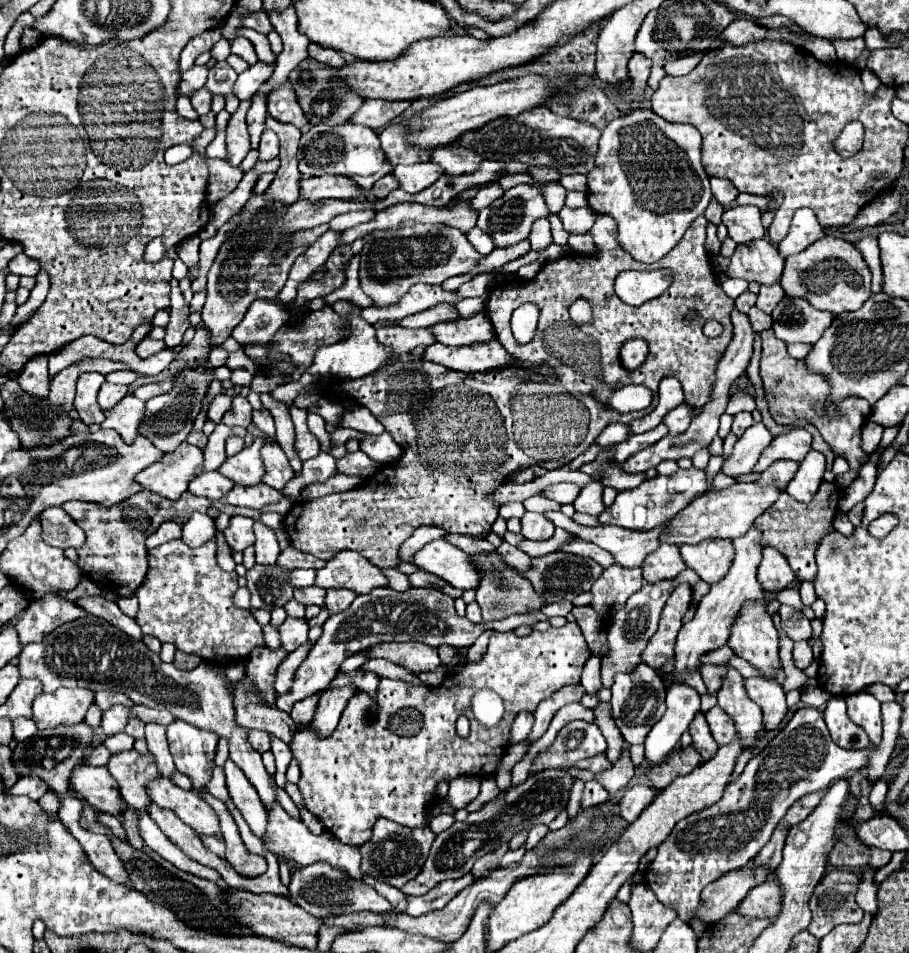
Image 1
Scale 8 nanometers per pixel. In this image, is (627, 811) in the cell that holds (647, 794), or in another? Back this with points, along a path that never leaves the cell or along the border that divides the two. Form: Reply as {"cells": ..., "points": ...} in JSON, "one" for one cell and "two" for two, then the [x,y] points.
{"cells":"one","points":[[628,814]]}

